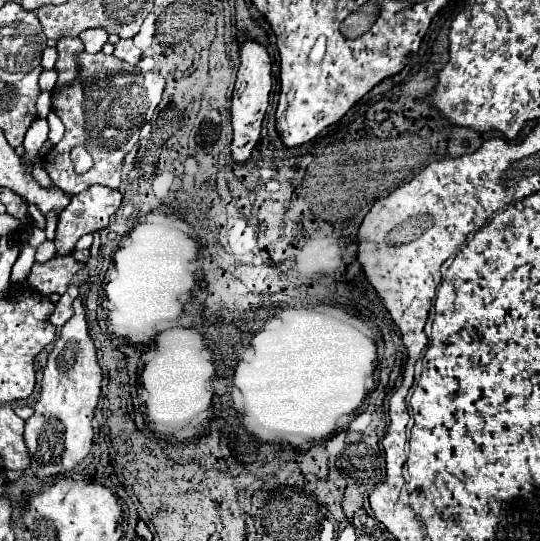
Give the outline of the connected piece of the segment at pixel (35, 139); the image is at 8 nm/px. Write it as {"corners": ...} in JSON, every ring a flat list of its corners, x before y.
{"corners":[[37,118,29,126,29,130,25,134,25,140,23,140,23,148,25,148,25,154,21,156,23,166,33,166,35,164,35,158,39,156,41,146,47,142,47,132,49,132,49,126,47,126,47,120,43,120,43,118]]}

